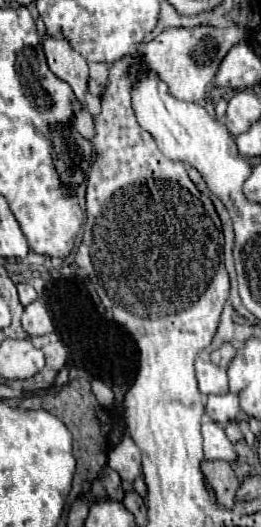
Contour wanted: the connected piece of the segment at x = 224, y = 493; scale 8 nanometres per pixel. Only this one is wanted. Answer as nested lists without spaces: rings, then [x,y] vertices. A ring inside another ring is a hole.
[[[207,460],[201,464],[201,470],[207,478],[207,484],[215,492],[217,502],[223,508],[233,508],[235,506],[235,492],[239,488],[239,480],[237,480],[233,466],[225,460]]]

